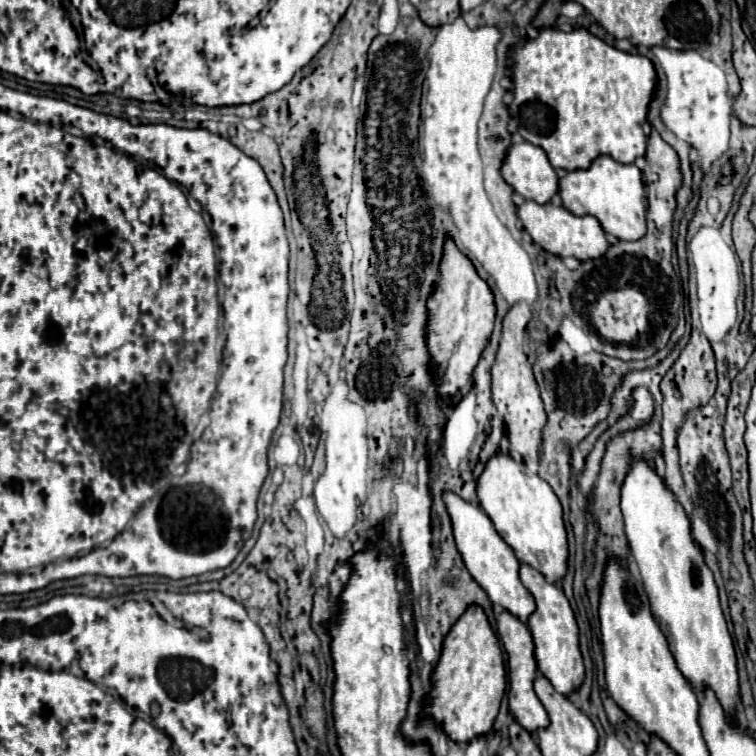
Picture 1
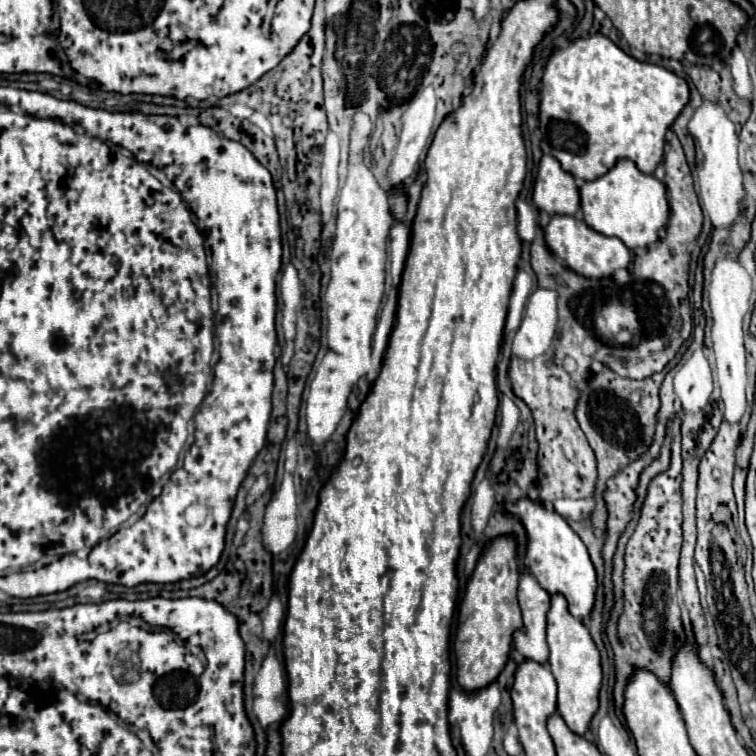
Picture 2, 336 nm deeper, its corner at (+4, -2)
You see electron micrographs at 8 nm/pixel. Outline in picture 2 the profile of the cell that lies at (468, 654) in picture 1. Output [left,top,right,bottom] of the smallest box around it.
[455,535,523,691]

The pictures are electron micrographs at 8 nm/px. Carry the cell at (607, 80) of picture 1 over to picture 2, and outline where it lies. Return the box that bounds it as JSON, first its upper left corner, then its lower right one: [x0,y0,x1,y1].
[539,33,689,181]

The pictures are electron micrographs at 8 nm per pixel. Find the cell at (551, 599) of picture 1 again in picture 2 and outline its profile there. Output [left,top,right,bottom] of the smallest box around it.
[547,595,603,735]

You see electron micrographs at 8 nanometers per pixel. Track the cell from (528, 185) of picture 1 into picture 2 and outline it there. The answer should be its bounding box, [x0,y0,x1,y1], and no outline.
[533,155,581,215]

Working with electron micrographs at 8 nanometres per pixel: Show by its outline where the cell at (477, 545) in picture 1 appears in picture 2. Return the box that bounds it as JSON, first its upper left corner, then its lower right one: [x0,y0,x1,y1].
[515,573,551,665]

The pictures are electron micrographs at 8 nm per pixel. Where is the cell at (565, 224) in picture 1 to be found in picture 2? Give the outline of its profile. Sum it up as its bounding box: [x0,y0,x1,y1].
[545,215,633,279]

